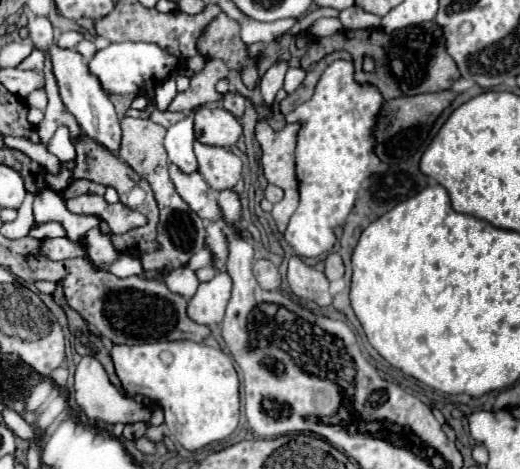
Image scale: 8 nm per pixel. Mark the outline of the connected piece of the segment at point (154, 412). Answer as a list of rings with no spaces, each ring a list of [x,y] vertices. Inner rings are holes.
[[[85,356],[77,364],[77,370],[75,370],[75,402],[89,420],[99,420],[105,424],[117,424],[117,422],[127,424],[127,422],[139,422],[139,420],[149,422],[151,426],[161,424],[161,410],[159,408],[147,408],[141,402],[135,402],[135,400],[127,398],[125,394],[121,394],[113,386],[113,382],[109,380],[105,368],[93,356]]]

